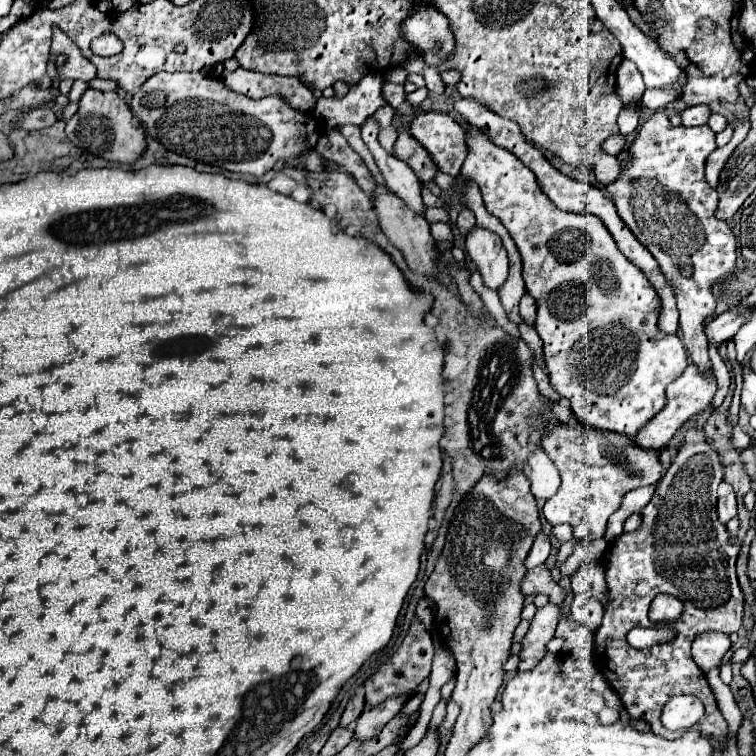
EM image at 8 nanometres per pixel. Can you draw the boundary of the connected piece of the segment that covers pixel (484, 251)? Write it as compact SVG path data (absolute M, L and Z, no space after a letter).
M474 225L466 235L466 251L476 263L484 283L498 289L508 275L508 257L502 239L490 229Z

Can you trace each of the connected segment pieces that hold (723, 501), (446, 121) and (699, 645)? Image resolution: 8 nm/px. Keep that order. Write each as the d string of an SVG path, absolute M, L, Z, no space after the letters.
M730 493L718 499L718 517L722 523L728 523L736 515L736 495Z
M424 111L410 119L410 133L428 149L434 163L448 175L456 177L466 159L464 131L448 115Z
M706 631L698 635L692 643L692 657L694 663L708 673L710 669L718 667L722 663L722 657L730 649L730 637L726 633L716 633L716 631Z

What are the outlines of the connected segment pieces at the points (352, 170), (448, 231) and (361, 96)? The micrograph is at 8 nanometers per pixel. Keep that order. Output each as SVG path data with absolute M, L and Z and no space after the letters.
M324 129L322 139L318 139L316 147L314 147L326 161L336 163L340 167L344 167L362 187L362 191L370 197L374 191L374 179L370 175L370 171L366 169L364 161L360 159L358 153L354 153L346 139L342 137L342 133L338 129Z
M443 222L431 223L430 231L434 239L439 243L440 252L442 254L452 248L454 234L450 224Z
M368 73L350 91L338 99L320 97L312 115L324 127L340 127L340 125L362 125L372 113L380 107L386 107L388 101L382 97L384 77L378 73Z

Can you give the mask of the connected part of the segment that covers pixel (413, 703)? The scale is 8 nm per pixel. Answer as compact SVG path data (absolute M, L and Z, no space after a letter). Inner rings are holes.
M417 692L401 709L398 715L408 715L420 708L422 701L425 698L425 692Z

